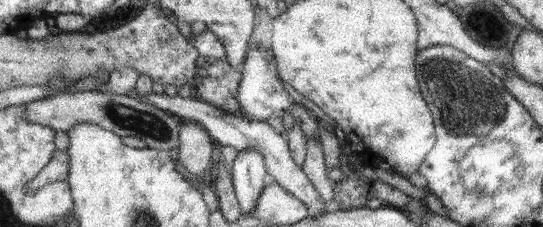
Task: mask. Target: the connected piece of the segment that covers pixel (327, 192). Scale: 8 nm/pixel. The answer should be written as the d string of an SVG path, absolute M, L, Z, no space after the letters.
M306 138L306 154L302 163L302 172L316 189L320 200L327 204L333 197L331 180L328 179L319 140Z

